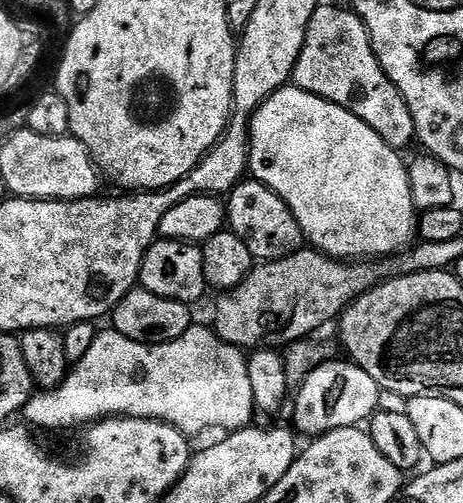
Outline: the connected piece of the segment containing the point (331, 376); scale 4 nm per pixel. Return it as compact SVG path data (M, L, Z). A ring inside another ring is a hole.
M330 361L314 368L296 388L297 400L293 403L292 426L298 432L316 437L328 431L355 427L373 418L382 399L382 390L377 382L352 361Z

